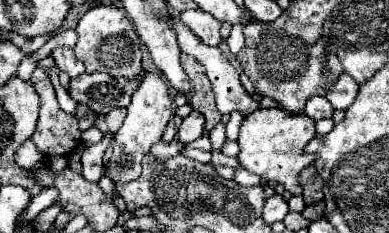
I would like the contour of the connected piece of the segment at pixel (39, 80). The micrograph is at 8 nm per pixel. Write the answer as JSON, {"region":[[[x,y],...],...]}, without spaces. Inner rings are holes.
{"region":[[[41,67],[33,71],[31,83],[35,85],[35,91],[41,99],[39,123],[31,141],[47,159],[55,159],[61,155],[69,157],[81,145],[81,129],[77,127],[77,117],[61,111],[55,89]]]}

